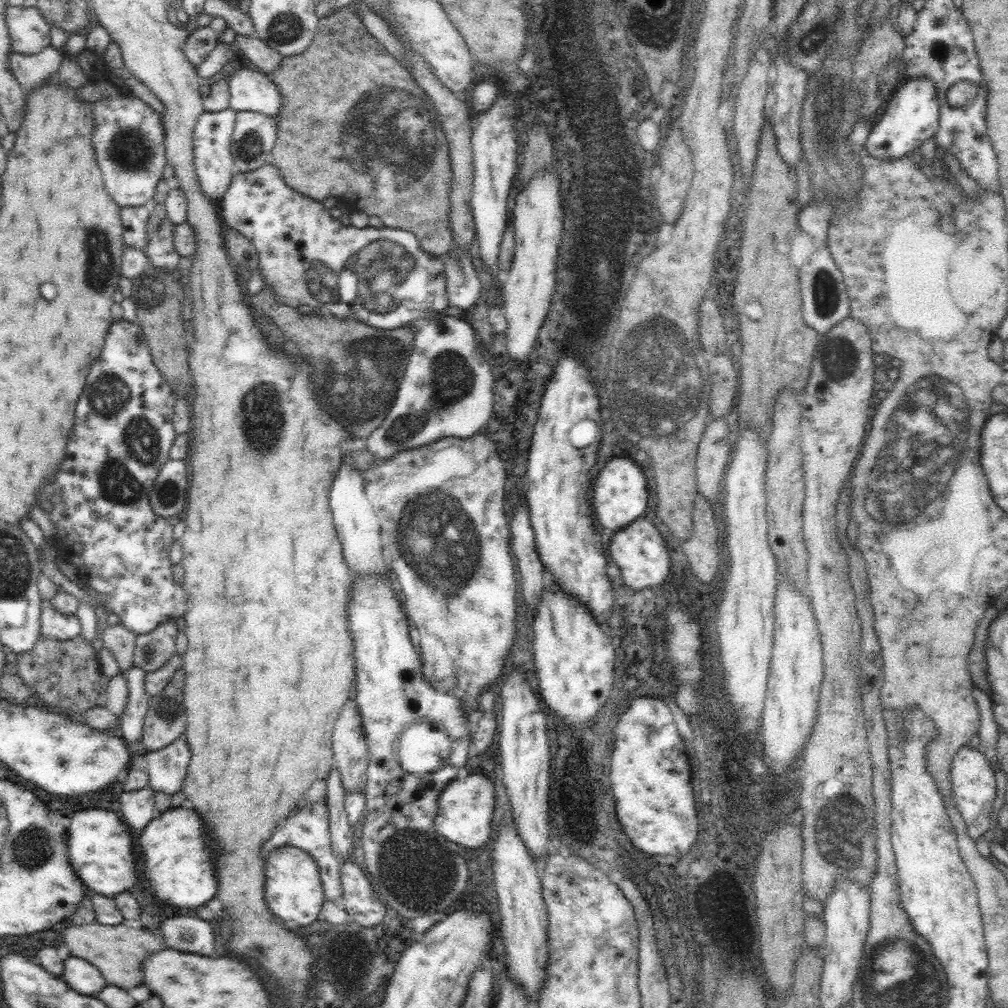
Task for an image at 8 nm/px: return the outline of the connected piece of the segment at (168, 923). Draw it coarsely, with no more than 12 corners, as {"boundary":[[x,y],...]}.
{"boundary":[[174,916],[158,930],[167,948],[210,956],[214,932],[196,916]]}

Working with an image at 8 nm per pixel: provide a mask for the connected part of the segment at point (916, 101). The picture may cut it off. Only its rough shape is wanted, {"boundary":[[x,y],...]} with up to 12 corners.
{"boundary":[[927,76],[901,80],[864,145],[880,160],[910,156],[937,134]]}

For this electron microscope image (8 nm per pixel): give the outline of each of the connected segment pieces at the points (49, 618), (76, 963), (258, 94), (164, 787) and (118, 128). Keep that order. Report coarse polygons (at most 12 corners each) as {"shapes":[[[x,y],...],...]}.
{"shapes":[[[42,600],[41,634],[66,641],[78,639],[76,615]],[[70,955],[61,978],[83,995],[107,985],[99,968]],[[242,66],[227,82],[229,107],[279,120],[268,74]],[[180,736],[144,751],[149,786],[172,796],[182,786],[190,748]],[[130,94],[94,102],[94,148],[119,207],[169,163],[163,116]]]}

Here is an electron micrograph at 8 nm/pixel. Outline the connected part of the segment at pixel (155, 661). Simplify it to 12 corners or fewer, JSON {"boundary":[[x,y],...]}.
{"boundary":[[168,620],[137,635],[133,664],[158,670],[176,653],[179,630]]}

